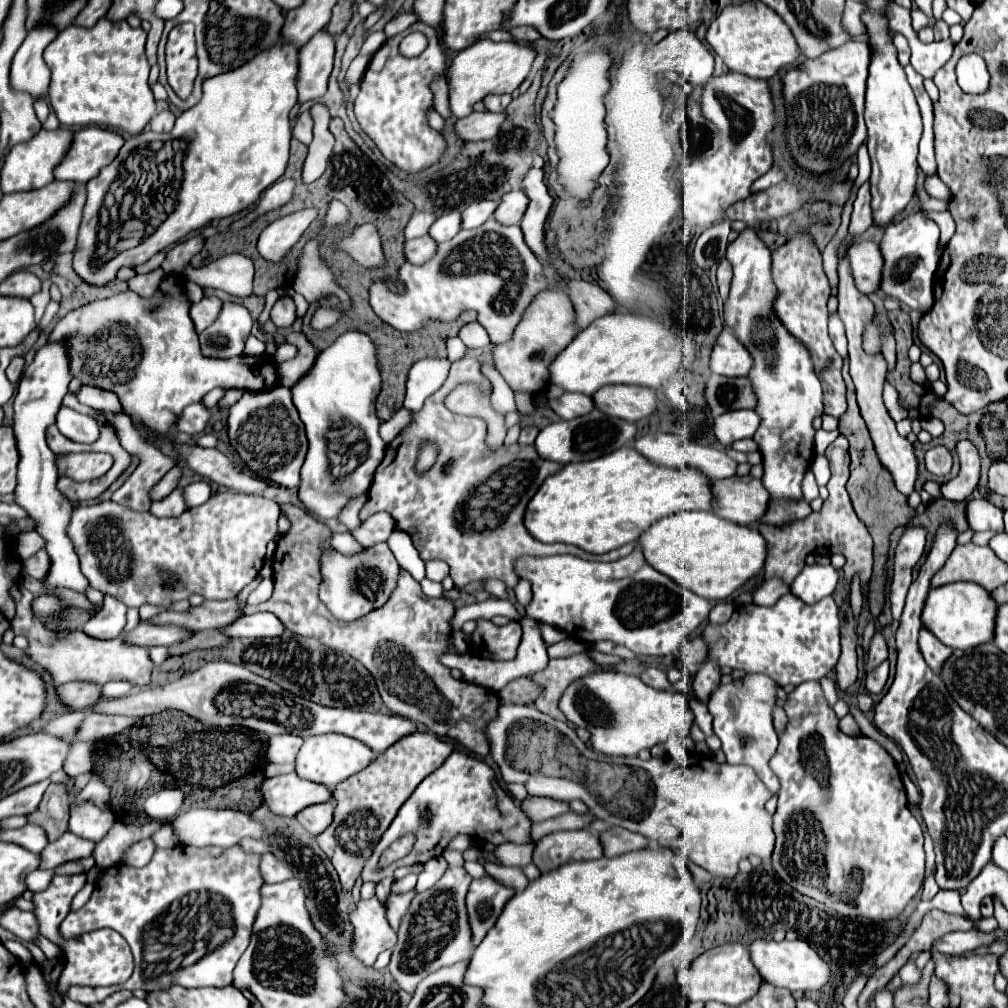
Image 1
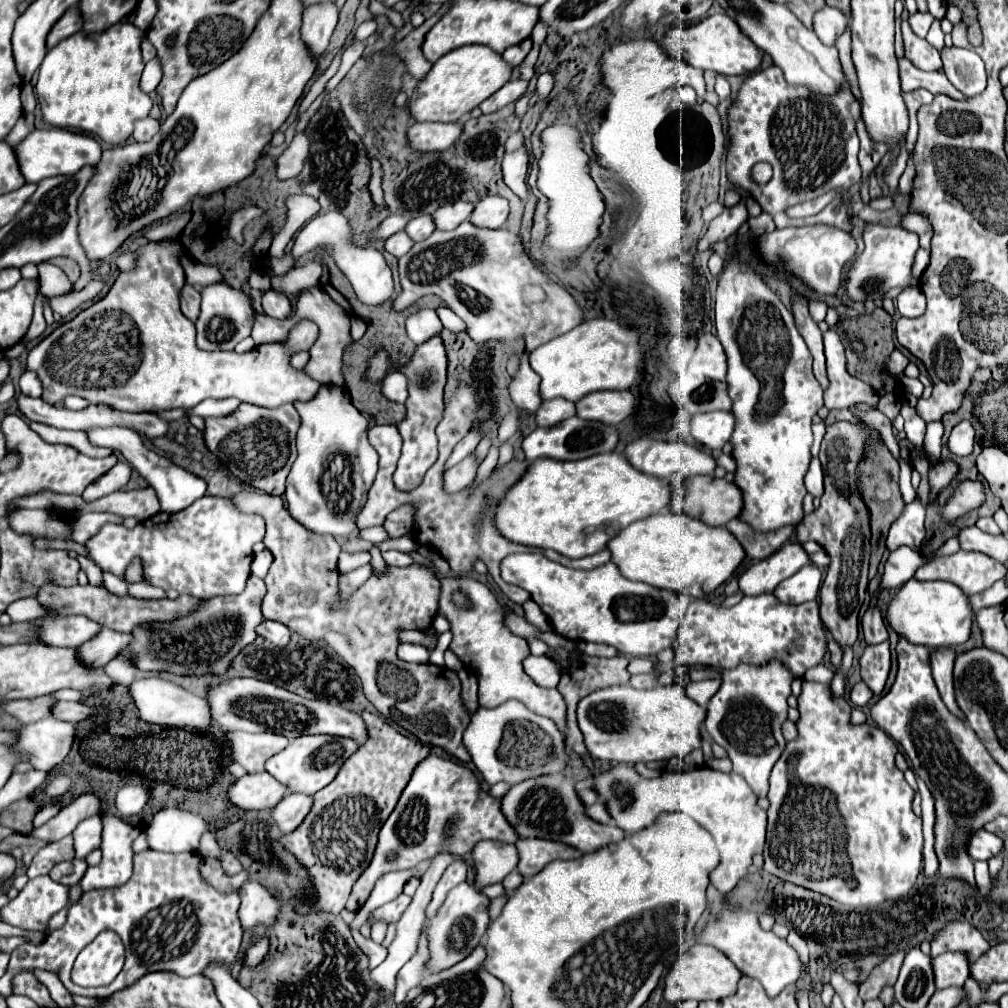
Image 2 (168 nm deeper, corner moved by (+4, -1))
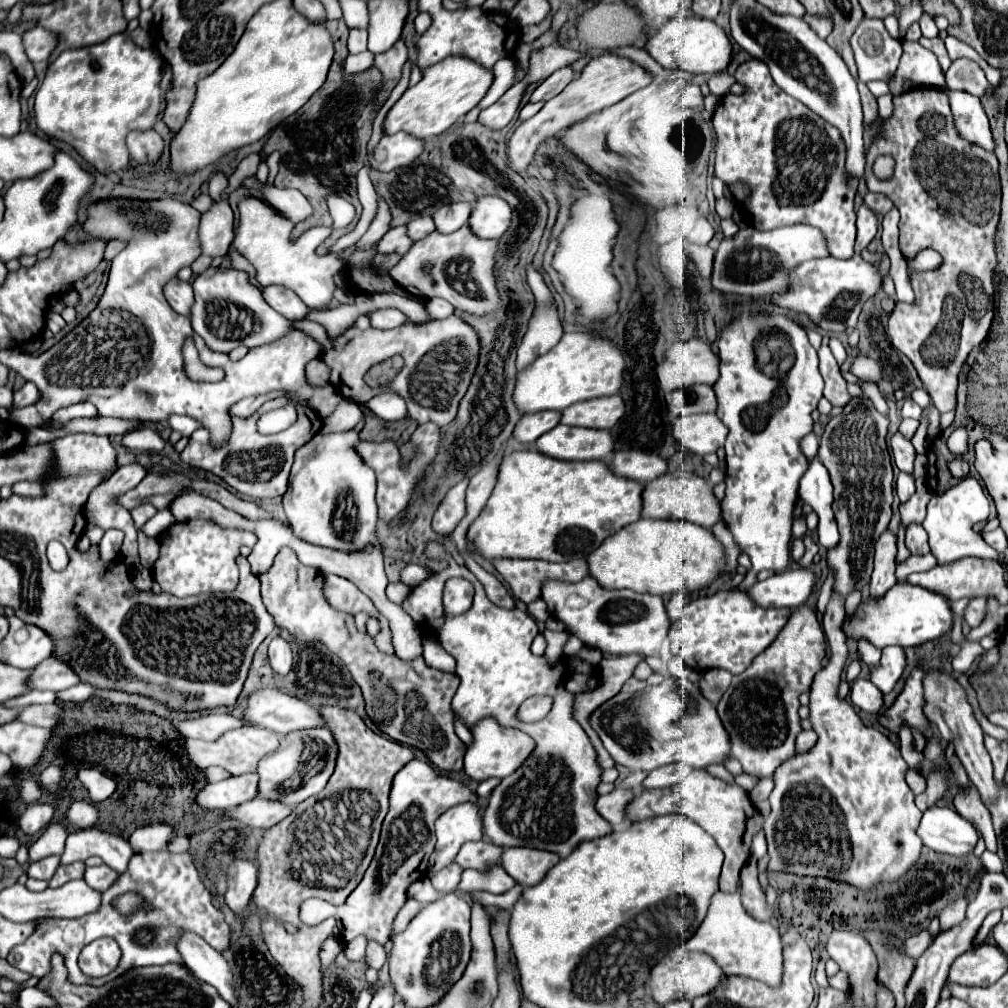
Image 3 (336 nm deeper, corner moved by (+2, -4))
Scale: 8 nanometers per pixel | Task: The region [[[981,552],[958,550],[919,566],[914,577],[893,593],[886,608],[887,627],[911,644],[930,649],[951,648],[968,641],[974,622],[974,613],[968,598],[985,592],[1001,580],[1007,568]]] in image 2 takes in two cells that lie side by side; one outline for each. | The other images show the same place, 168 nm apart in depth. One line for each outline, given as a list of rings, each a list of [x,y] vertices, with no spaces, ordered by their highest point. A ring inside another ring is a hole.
[[[960,549],[955,554],[919,566],[914,578],[921,581],[952,582],[970,597],[985,592],[1001,580],[1007,571],[1004,565],[987,554]]]
[[[912,577],[893,593],[886,608],[887,627],[911,644],[930,649],[951,648],[968,641],[974,622],[974,613],[968,596],[945,581],[921,581]]]

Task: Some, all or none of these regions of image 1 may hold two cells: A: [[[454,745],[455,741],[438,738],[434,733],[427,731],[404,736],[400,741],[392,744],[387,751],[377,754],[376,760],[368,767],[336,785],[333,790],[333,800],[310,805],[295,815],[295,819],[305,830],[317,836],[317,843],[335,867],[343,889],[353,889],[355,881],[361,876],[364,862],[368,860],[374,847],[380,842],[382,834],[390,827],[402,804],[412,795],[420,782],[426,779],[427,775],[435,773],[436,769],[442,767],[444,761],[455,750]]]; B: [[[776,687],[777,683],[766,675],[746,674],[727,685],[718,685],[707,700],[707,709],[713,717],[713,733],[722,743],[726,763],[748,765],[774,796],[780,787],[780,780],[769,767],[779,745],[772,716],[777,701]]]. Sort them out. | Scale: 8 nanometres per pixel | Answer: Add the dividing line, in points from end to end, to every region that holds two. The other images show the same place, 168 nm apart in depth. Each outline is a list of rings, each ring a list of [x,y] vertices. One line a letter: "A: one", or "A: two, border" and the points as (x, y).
A: two, border (333, 799), (334, 810), (332, 812), (332, 820), (323, 831), (316, 835)
B: one

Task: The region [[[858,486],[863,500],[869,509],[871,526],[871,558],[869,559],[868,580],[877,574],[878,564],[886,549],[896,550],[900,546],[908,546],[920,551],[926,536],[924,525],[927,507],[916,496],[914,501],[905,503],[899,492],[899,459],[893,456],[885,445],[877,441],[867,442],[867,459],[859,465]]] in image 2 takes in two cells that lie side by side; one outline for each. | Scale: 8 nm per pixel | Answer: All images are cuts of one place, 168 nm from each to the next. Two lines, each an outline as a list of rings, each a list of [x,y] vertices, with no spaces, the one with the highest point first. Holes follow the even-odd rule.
[[[877,441],[867,442],[867,459],[859,465],[858,486],[863,500],[869,509],[871,526],[871,558],[869,559],[868,580],[877,574],[878,564],[882,559],[886,547],[886,540],[891,524],[898,519],[904,510],[905,502],[899,492],[899,459],[893,456],[885,445]]]
[[[916,496],[914,501],[905,503],[901,512],[889,528],[886,547],[889,551],[900,546],[908,546],[912,550],[920,551],[921,544],[926,536],[924,525],[927,507]]]

